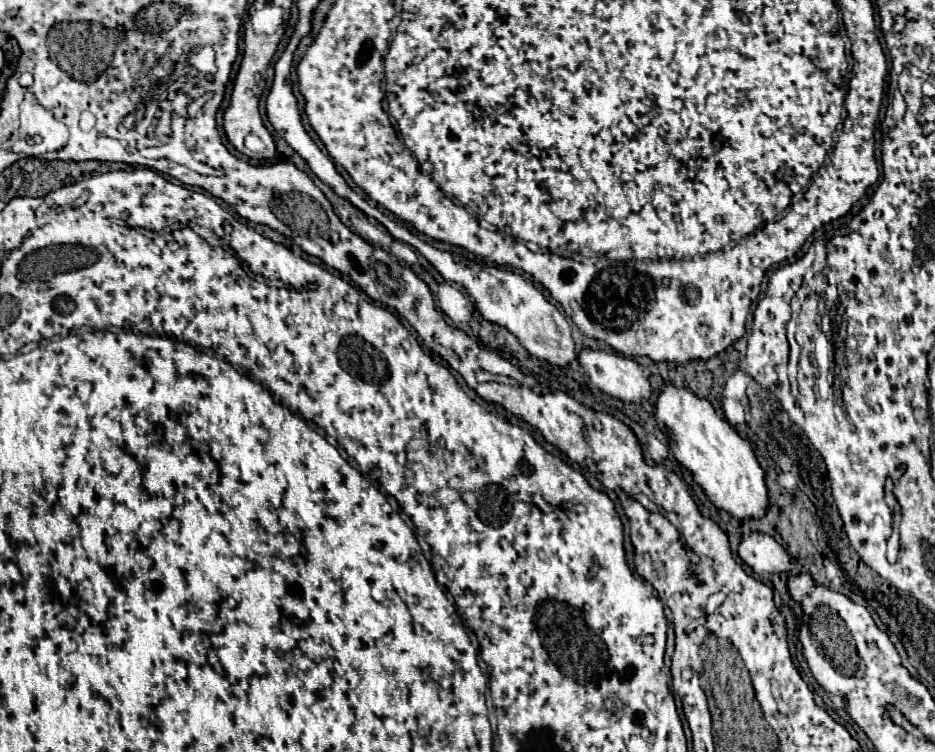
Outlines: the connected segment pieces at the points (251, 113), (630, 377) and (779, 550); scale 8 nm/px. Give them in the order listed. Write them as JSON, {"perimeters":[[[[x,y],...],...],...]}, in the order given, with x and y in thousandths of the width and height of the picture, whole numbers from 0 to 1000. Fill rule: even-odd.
{"perimeters":[[[[263,32],[263,45],[261,45],[261,74],[259,74],[259,85],[257,85],[257,93],[252,98],[252,106],[250,106],[250,120],[248,120],[248,130],[246,130],[246,141],[244,146],[240,149],[240,173],[242,173],[242,181],[246,186],[246,191],[267,207],[267,210],[274,210],[274,213],[284,213],[284,210],[291,210],[295,205],[295,194],[293,194],[293,186],[289,181],[289,176],[284,173],[280,157],[278,157],[278,149],[276,149],[276,133],[278,133],[278,125],[282,122],[284,117],[284,93],[293,77],[293,69],[295,69],[295,61],[299,56],[299,48],[274,48],[270,43],[270,35]],[[265,178],[274,178],[280,189],[282,189],[282,205],[274,205],[274,202],[267,202],[263,194],[261,194],[261,184]]],[[[625,463],[618,468],[618,481],[629,497],[631,508],[646,524],[667,535],[689,535],[695,529],[697,516],[687,487],[663,471]]],[[[804,707],[798,718],[791,721],[789,737],[811,763],[836,763],[845,761],[847,755],[845,737],[821,710]]]]}

